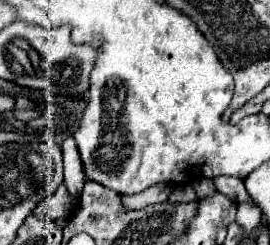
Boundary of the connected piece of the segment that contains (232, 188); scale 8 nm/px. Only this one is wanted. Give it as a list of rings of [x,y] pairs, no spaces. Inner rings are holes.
[[[216,177],[216,179],[214,179],[214,185],[216,185],[216,189],[218,189],[220,193],[224,193],[228,199],[230,199],[230,197],[236,197],[238,203],[242,203],[242,201],[252,201],[250,195],[248,195],[246,189],[244,189],[244,181],[242,181],[242,179]]]

